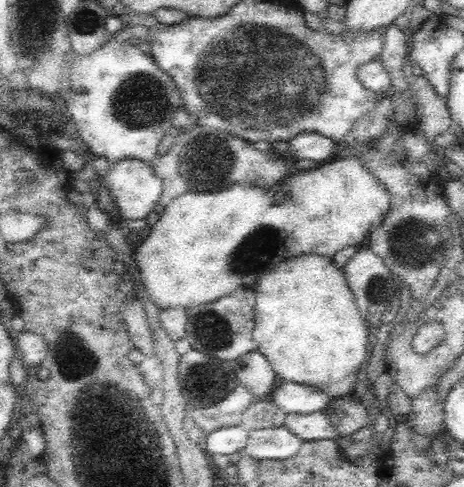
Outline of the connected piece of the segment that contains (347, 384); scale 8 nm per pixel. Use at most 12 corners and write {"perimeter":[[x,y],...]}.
{"perimeter":[[304,254],[252,286],[285,382],[350,394],[372,334],[343,268]]}

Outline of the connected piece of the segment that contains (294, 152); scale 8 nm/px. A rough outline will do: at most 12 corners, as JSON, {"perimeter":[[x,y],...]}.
{"perimeter":[[318,133],[290,140],[290,156],[328,160],[337,144]]}

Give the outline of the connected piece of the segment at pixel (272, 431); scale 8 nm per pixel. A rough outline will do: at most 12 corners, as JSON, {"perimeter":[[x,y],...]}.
{"perimeter":[[288,428],[249,431],[244,450],[257,461],[294,456],[303,440]]}

